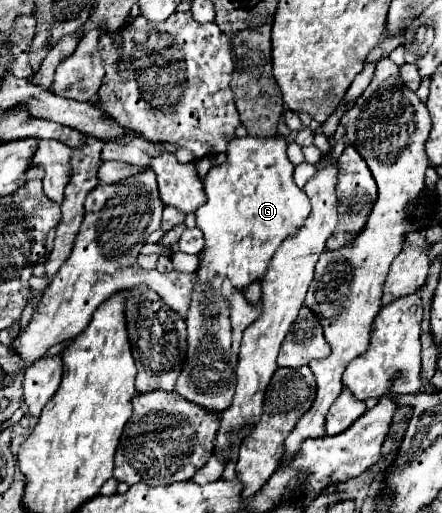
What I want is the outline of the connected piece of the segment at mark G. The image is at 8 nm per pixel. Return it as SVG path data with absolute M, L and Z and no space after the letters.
M236 137L228 145L228 161L222 165L214 165L206 179L204 179L204 191L208 201L196 211L198 229L204 233L204 249L200 253L200 265L196 269L198 283L192 291L190 309L186 313L186 325L188 325L188 353L186 363L182 367L182 373L176 381L176 393L184 399L188 399L194 405L200 405L212 413L224 413L224 409L232 403L234 397L234 385L236 385L236 365L238 365L238 353L232 351L232 325L230 325L230 305L220 295L224 277L230 279L232 287L240 293L246 293L248 285L254 281L262 281L268 269L268 263L280 243L288 237L292 237L306 217L310 215L310 201L306 193L294 185L294 165L290 165L286 157L286 139L274 137L274 139L260 139L260 137Z

